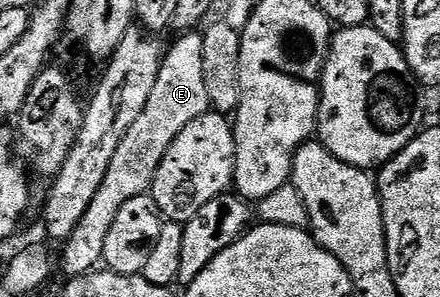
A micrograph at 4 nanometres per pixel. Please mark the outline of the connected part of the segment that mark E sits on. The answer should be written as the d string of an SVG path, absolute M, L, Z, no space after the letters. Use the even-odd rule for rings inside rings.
M190 29L176 36L178 39L170 45L169 51L164 52L159 69L159 77L155 77L155 85L151 88L151 97L147 97L147 105L143 105L143 113L135 120L135 125L127 129L123 141L119 141L119 149L115 149L115 157L111 157L111 166L107 169L107 177L103 177L103 185L99 185L99 193L91 205L87 205L87 213L83 213L83 221L71 233L71 237L64 240L66 276L76 277L87 275L103 260L103 245L107 245L107 233L111 233L111 225L115 225L115 217L119 217L119 209L131 201L131 197L150 194L155 173L167 153L171 149L171 141L195 121L195 117L210 114L211 108L207 97L207 84L203 81L203 34Z

